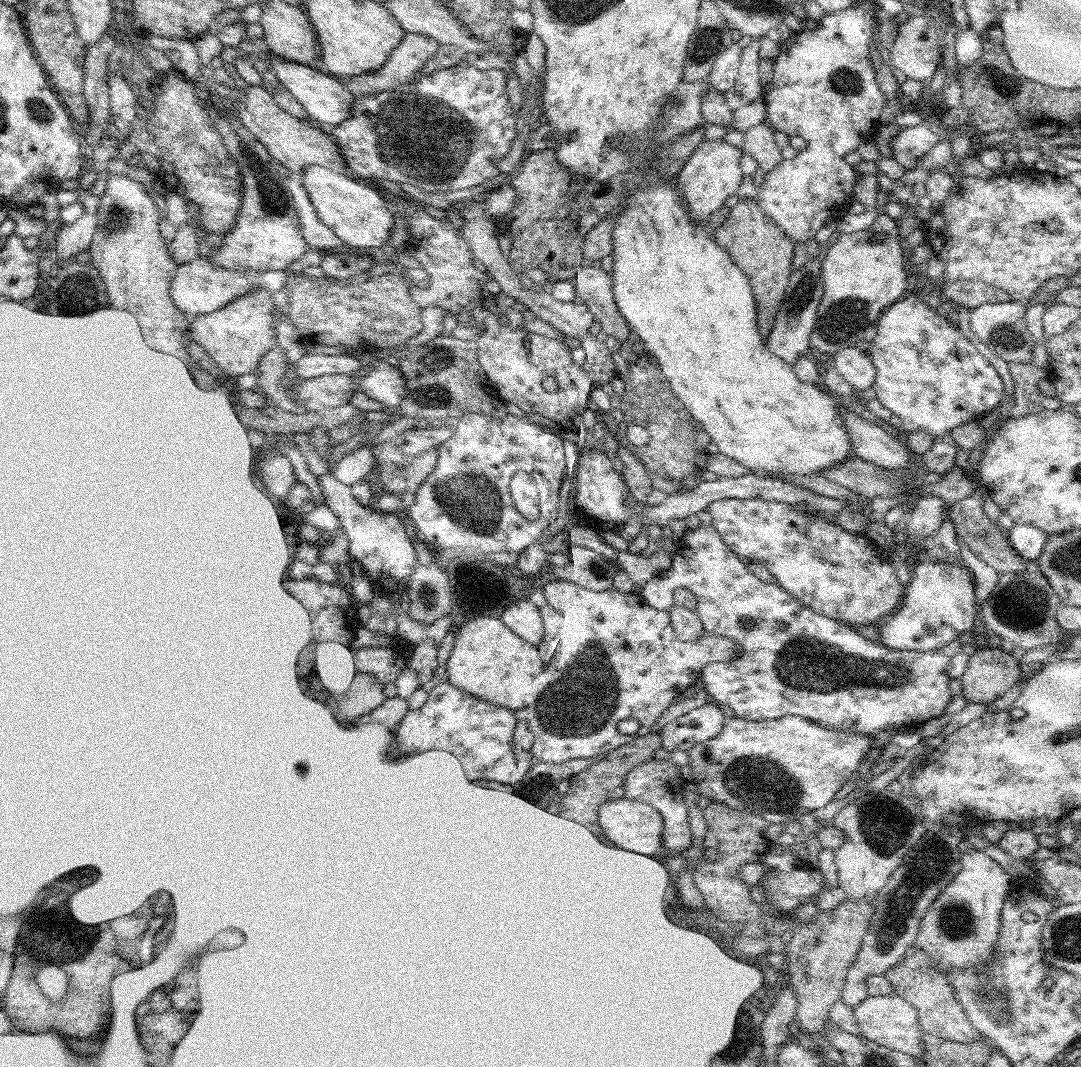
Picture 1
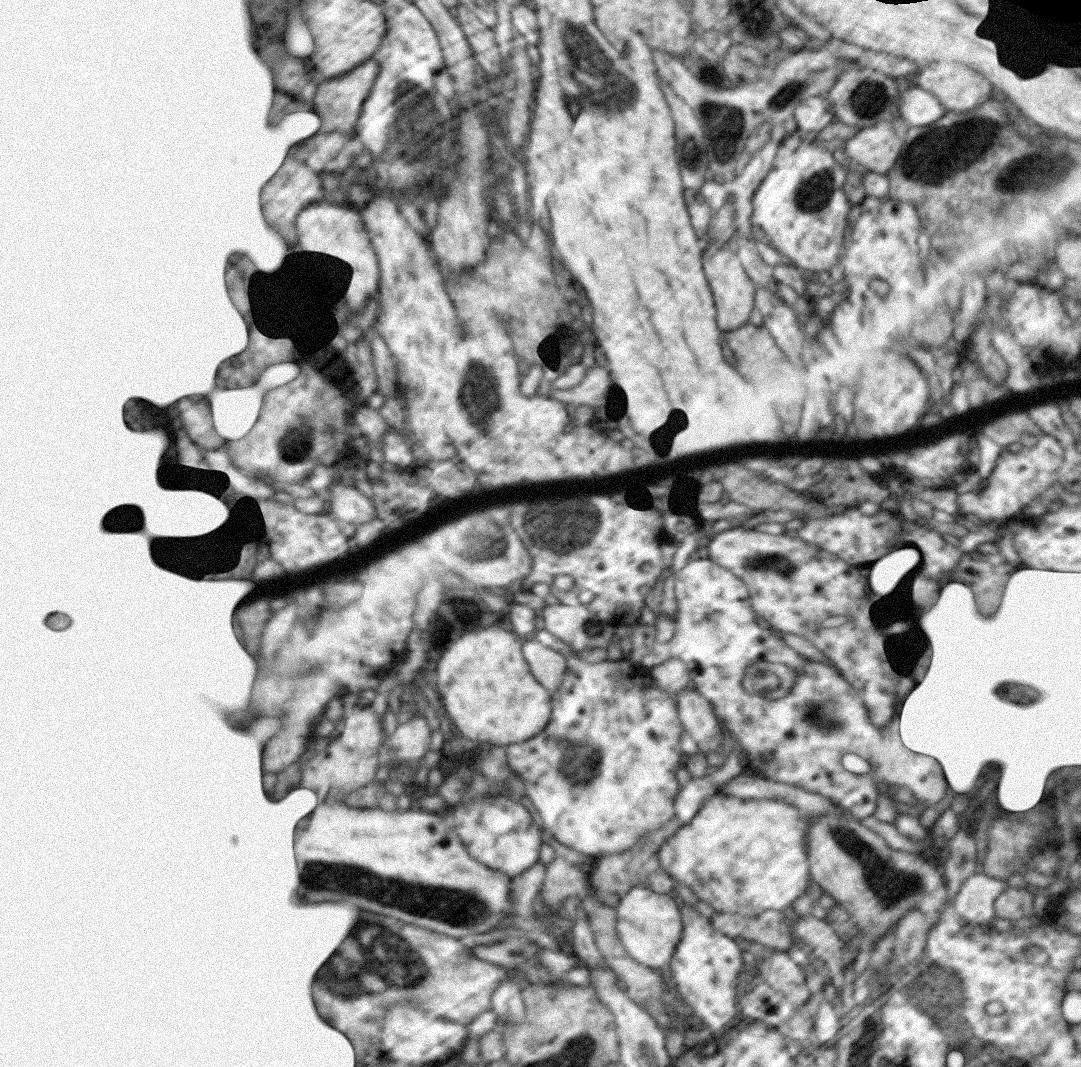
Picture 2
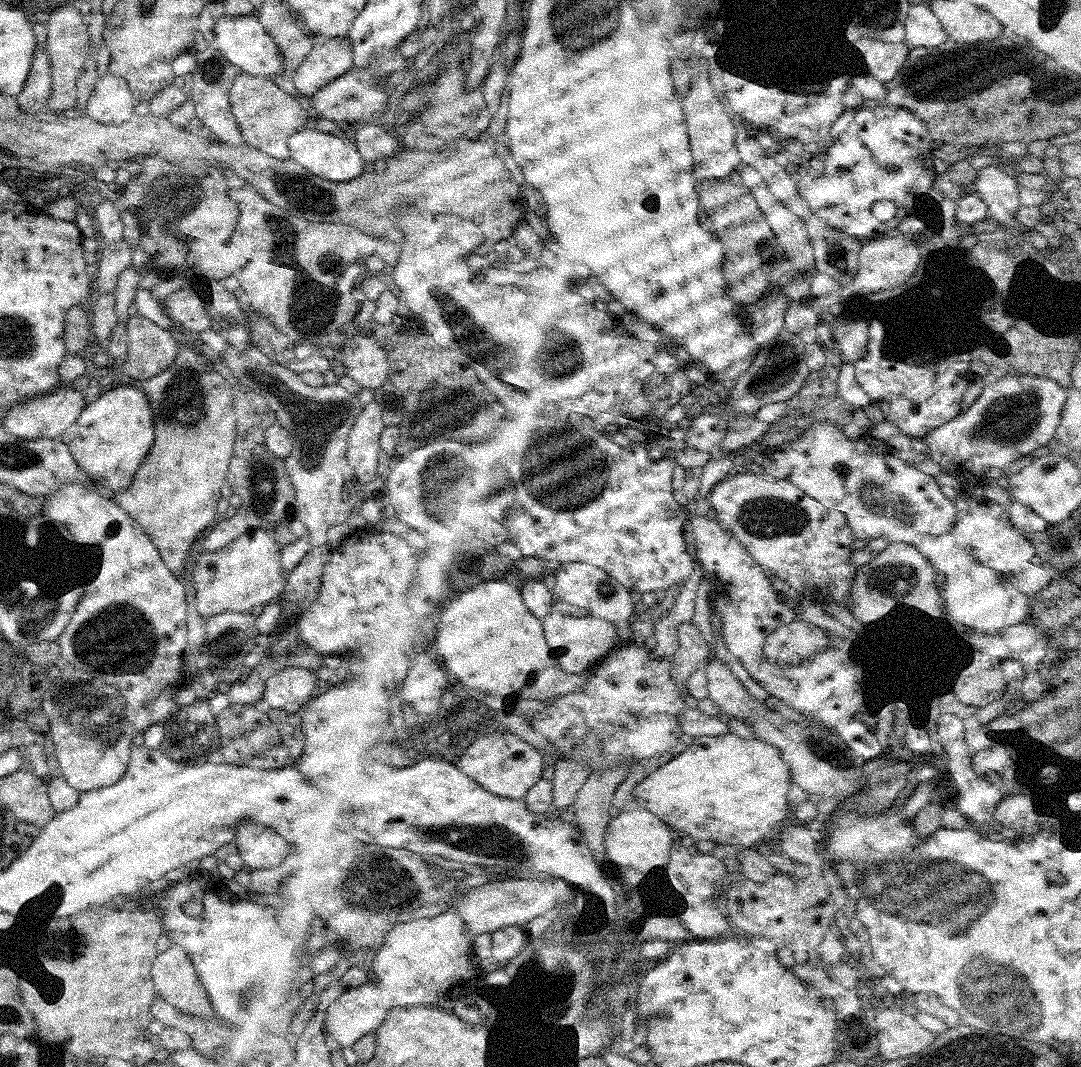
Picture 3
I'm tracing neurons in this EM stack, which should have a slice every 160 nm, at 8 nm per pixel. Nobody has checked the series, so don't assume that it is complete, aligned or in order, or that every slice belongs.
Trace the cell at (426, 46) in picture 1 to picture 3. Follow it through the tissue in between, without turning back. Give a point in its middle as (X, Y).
(330, 61)

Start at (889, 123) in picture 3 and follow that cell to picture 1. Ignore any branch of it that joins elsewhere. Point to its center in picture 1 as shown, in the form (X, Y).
(911, 144)

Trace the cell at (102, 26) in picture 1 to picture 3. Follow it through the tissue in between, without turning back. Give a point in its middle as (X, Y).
(111, 103)

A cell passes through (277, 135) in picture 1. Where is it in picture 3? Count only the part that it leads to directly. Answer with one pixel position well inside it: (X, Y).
(267, 116)

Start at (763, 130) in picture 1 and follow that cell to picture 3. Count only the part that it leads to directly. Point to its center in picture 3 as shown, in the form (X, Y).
(790, 232)

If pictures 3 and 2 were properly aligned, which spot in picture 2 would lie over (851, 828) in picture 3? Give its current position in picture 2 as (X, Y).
(850, 909)

